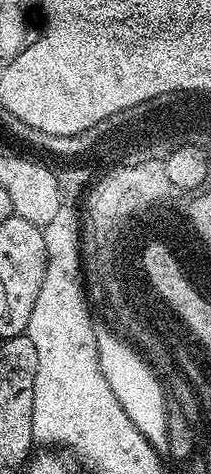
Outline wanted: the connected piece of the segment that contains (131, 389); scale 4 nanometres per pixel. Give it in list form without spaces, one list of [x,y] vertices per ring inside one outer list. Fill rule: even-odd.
[[[99,329],[97,331],[97,354],[101,371],[104,372],[109,386],[116,393],[117,399],[120,400],[121,406],[125,408],[129,419],[136,424],[136,428],[152,444],[158,454],[169,455],[171,451],[168,397],[166,398],[164,390],[154,374],[155,369],[139,351],[132,351],[130,361],[122,365],[124,362],[122,354],[127,352],[127,345],[129,346],[129,343],[115,331]]]

